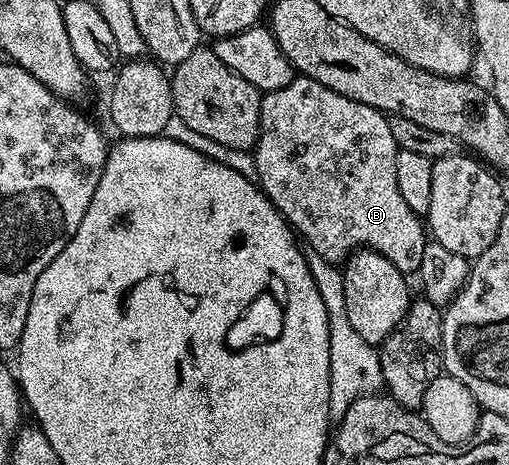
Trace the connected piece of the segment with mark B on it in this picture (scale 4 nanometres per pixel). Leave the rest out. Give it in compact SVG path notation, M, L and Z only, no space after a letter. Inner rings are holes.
M298 74L292 82L288 82L288 86L263 95L258 143L252 153L257 183L263 194L273 202L304 243L312 246L322 258L342 262L359 248L371 248L388 258L388 262L392 262L392 266L399 268L403 274L414 274L424 258L428 232L423 217L417 216L400 195L400 186L396 182L398 150L389 119L383 113Z

